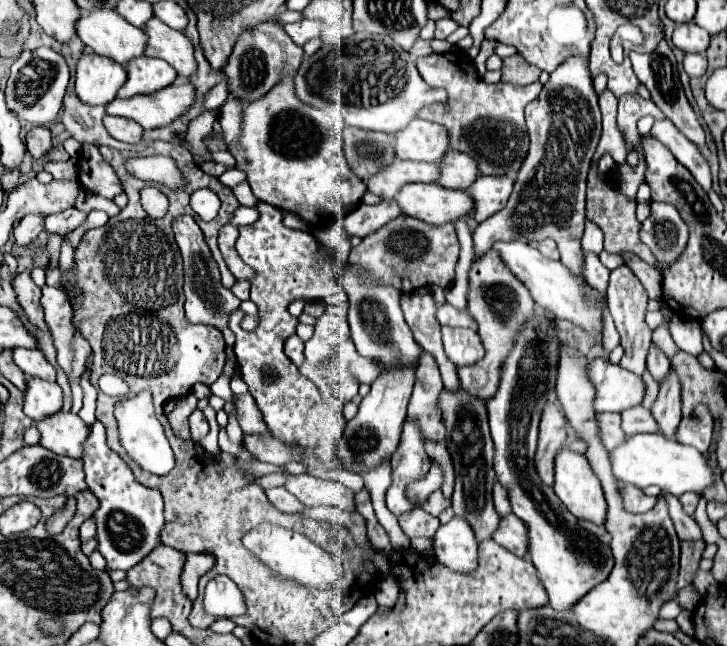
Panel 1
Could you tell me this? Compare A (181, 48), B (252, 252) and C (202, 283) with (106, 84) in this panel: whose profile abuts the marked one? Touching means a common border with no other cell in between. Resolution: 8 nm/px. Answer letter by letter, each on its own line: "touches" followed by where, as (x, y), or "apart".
A: apart
B: apart
C: apart

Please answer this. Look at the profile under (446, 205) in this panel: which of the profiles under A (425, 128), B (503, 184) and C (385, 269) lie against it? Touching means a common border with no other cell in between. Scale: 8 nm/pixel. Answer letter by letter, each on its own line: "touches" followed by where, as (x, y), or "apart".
A: apart
B: touches (473, 202)
C: touches (425, 221)

